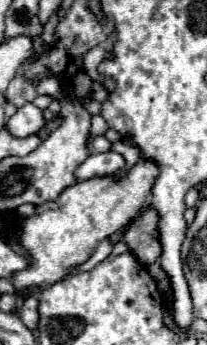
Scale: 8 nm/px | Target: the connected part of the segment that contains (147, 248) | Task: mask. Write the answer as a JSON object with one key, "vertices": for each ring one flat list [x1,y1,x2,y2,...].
{"vertices":[[152,208,140,212,126,230,122,232,122,242,130,248,130,252,138,258,142,266,150,266,160,256,160,240,158,240,158,214]]}

